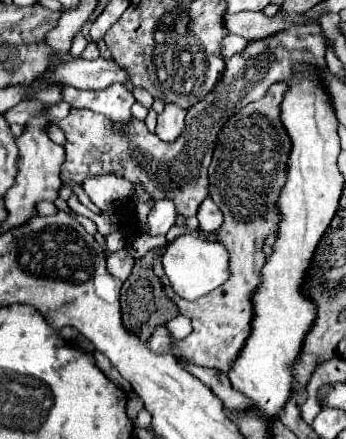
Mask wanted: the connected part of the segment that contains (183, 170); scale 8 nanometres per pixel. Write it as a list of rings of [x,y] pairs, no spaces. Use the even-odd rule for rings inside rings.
[[[318,20],[292,22],[288,28],[260,40],[248,42],[248,46],[226,60],[224,72],[216,82],[214,90],[206,94],[198,104],[188,108],[186,126],[176,142],[164,142],[158,136],[150,134],[140,120],[132,120],[126,134],[114,134],[114,128],[102,114],[92,110],[72,108],[68,118],[58,120],[56,124],[66,134],[66,162],[62,164],[62,182],[68,180],[82,184],[90,176],[120,172],[136,186],[142,184],[150,196],[174,198],[178,214],[196,216],[198,206],[208,196],[208,166],[212,152],[216,148],[216,136],[224,122],[238,112],[242,106],[262,98],[274,82],[282,82],[290,76],[290,70],[298,62],[310,62],[326,66],[324,62],[324,34]]]

